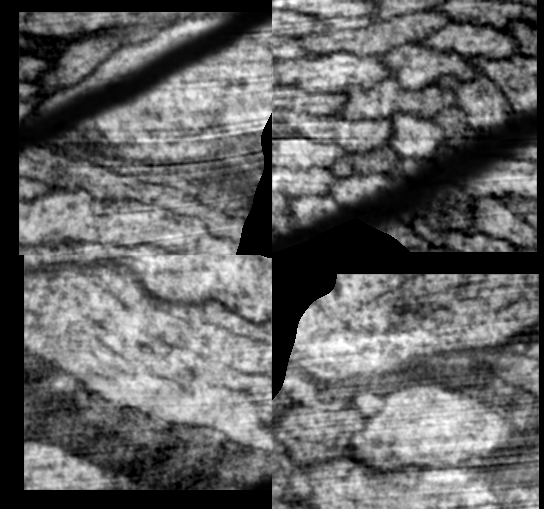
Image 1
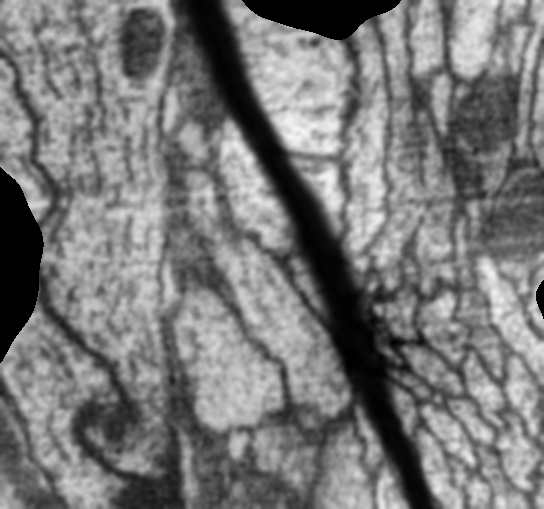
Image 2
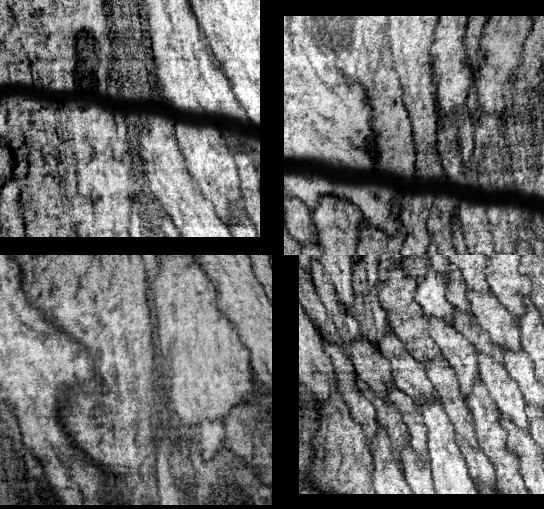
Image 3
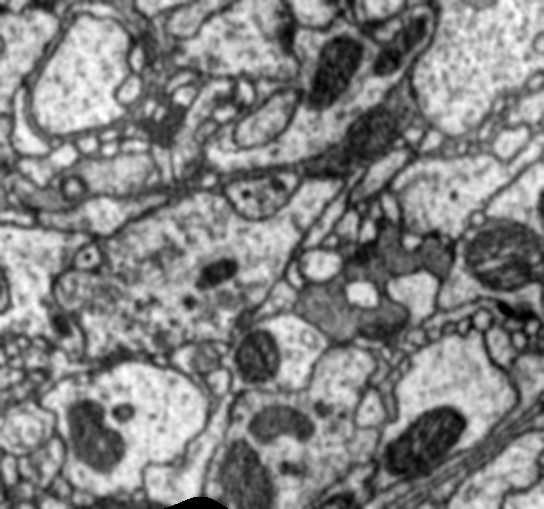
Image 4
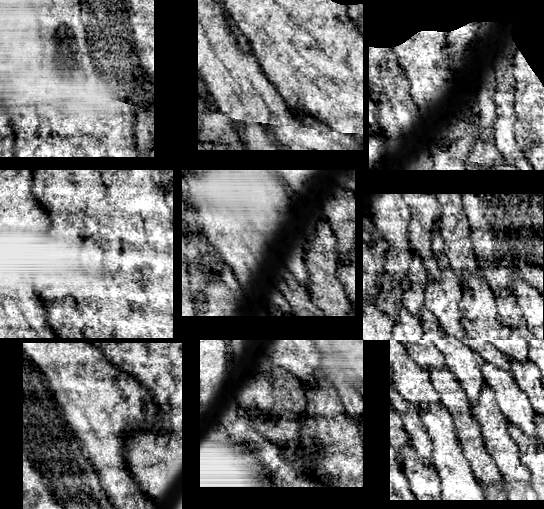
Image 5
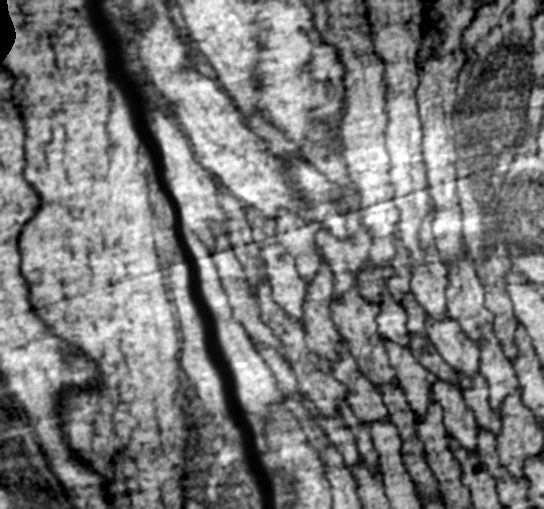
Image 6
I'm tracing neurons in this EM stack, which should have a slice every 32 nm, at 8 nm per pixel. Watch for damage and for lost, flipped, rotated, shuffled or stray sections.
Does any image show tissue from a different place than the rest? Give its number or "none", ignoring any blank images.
4

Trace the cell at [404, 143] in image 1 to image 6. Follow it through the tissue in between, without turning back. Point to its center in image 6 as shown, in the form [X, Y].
[391, 323]

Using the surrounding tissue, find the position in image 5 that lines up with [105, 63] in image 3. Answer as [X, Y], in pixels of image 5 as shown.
[84, 53]

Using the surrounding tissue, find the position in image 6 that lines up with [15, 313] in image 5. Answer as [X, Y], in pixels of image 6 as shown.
[1, 295]

